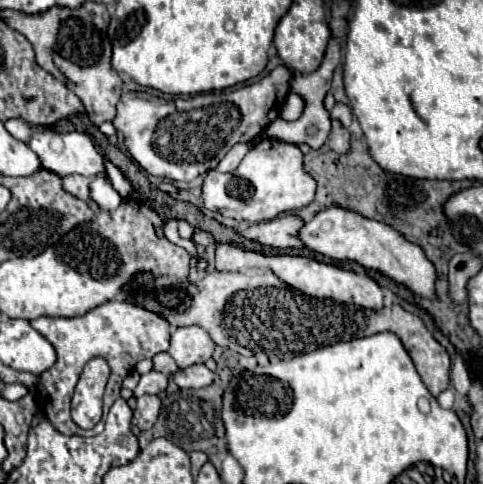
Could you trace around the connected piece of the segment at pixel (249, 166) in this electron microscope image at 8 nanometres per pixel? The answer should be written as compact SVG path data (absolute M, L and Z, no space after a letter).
M272 138L256 144L230 174L210 170L202 186L202 202L208 210L220 212L226 218L246 220L250 224L266 222L282 212L294 212L308 206L314 198L316 182L302 168L302 152L296 144L278 142Z

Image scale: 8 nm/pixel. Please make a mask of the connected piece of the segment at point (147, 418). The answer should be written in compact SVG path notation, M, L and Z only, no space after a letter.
M152 394L140 396L136 400L136 412L138 412L138 424L136 426L142 432L150 430L156 424L156 420L158 420L160 408L162 408L162 400L158 396L152 396Z

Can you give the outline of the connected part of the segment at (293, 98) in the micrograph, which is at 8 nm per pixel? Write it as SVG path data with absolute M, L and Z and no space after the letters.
M290 92L288 98L286 98L286 104L284 104L280 116L282 116L284 120L298 120L300 114L302 114L302 108L304 108L302 98L298 98L298 94Z

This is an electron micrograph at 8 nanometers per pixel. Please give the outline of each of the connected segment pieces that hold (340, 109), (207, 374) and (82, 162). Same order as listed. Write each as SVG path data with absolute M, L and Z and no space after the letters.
M336 104L330 114L332 114L334 120L340 120L346 128L348 128L350 122L352 122L352 112L350 112L350 108L348 108L346 104Z
M198 364L198 366L190 366L186 370L180 370L178 374L174 374L174 382L180 386L180 388L206 388L214 382L216 374L206 368L204 364Z
M54 130L38 132L30 138L28 148L42 158L42 166L58 176L106 174L104 158L96 152L92 140L82 132L60 134Z

